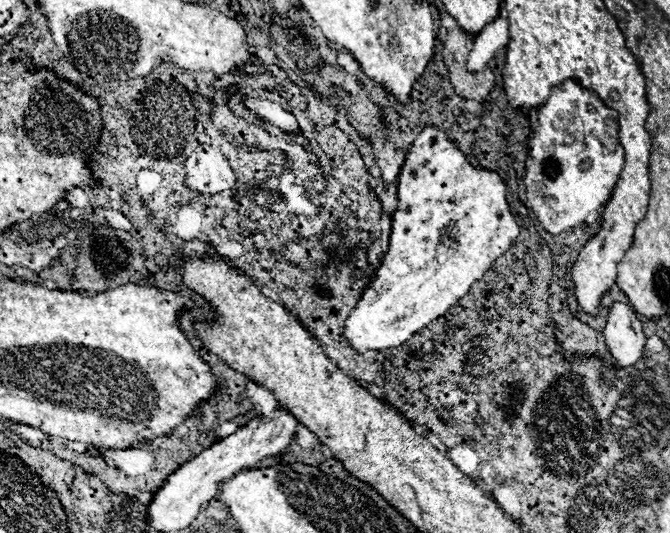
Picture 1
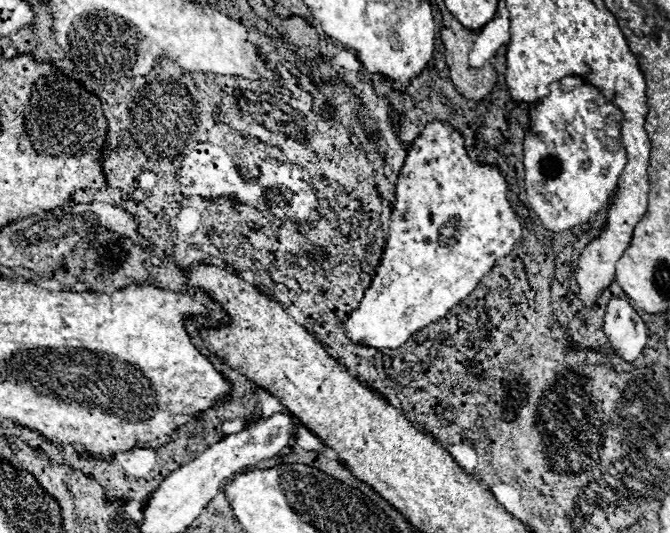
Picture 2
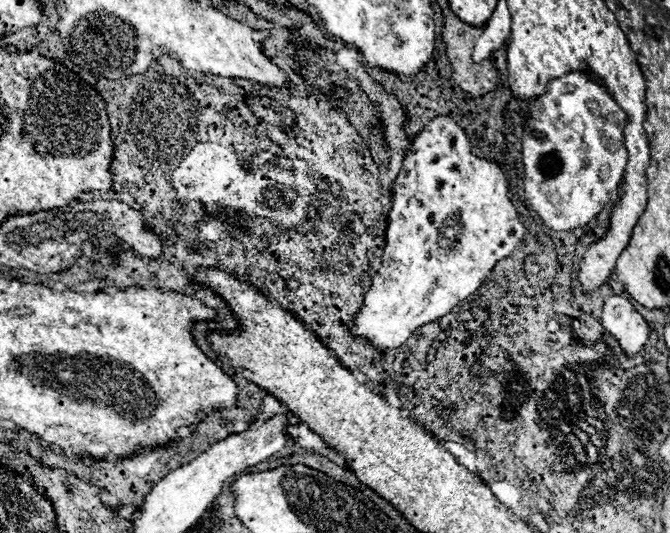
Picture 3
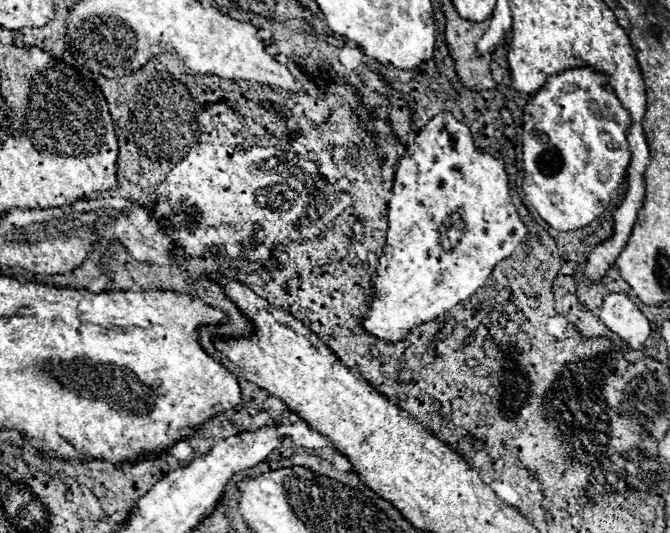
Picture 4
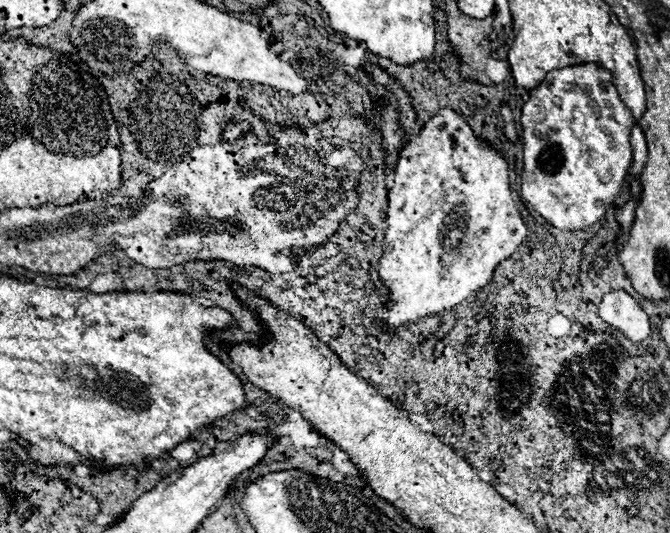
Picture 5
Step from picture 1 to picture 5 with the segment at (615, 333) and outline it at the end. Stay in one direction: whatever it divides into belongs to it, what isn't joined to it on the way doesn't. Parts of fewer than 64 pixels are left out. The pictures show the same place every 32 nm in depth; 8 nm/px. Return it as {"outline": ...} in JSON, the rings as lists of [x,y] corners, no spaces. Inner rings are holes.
{"outline":[[[624,290],[610,292],[602,298],[602,302],[598,304],[598,316],[608,326],[622,332],[634,344],[638,344],[650,336],[650,320],[646,316],[646,312]]]}

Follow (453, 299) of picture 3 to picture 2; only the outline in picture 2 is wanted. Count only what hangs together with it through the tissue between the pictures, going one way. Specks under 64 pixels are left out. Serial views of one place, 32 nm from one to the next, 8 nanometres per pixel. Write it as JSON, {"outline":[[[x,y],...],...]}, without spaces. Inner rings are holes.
{"outline":[[[442,122],[426,124],[422,134],[410,144],[404,166],[398,174],[388,248],[360,306],[346,320],[346,336],[354,344],[368,348],[398,348],[410,340],[412,334],[446,316],[450,308],[464,300],[478,280],[492,270],[494,262],[506,256],[522,236],[522,226],[506,192],[508,184],[502,174],[492,166],[472,162],[466,154],[464,140],[452,126]]]}

